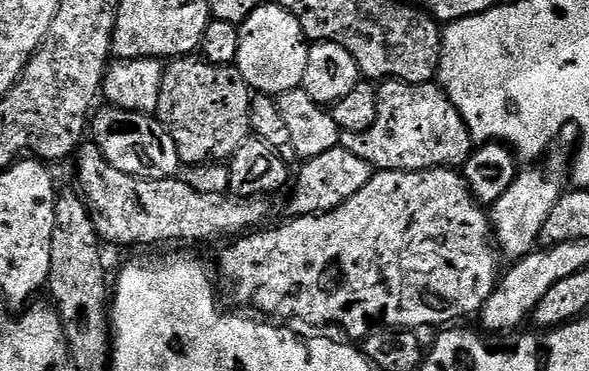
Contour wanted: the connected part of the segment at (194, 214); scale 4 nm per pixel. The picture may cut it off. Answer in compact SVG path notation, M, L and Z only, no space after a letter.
M97 144L83 145L77 151L78 182L80 193L86 199L90 214L96 224L96 232L103 243L114 246L154 246L157 242L178 242L183 238L186 242L204 242L208 238L218 238L221 234L242 236L254 232L263 225L262 222L270 214L270 206L265 197L239 198L226 194L201 194L196 188L189 186L181 177L177 178L137 178L131 174L120 172L102 155Z

